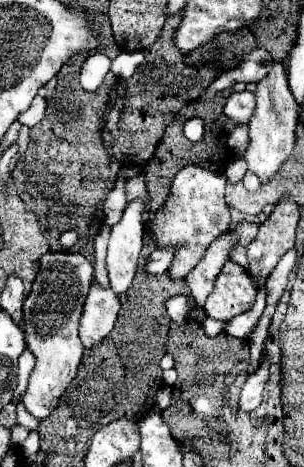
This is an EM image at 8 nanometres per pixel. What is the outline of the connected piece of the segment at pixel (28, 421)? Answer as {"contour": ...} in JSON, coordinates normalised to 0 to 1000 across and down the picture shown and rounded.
{"contour":[[[63,852],[56,865],[63,865],[63,869],[56,869],[56,904],[63,904],[69,912],[82,912],[89,921],[122,921],[122,916],[128,916],[128,899],[115,899],[102,887],[89,887],[69,852]]]}

